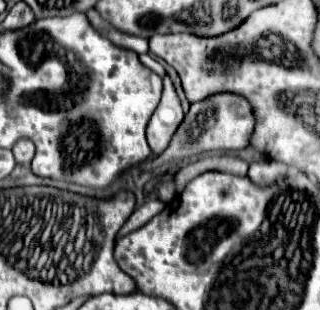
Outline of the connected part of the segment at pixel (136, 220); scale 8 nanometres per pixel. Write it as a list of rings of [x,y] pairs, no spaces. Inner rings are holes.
[[[149,198],[149,200],[147,200],[143,206],[139,206],[139,208],[133,212],[133,216],[125,222],[125,226],[119,230],[119,236],[125,236],[125,234],[141,228],[141,226],[143,226],[145,222],[149,222],[155,214],[159,214],[163,208],[165,208],[165,204],[163,204],[161,200]]]

